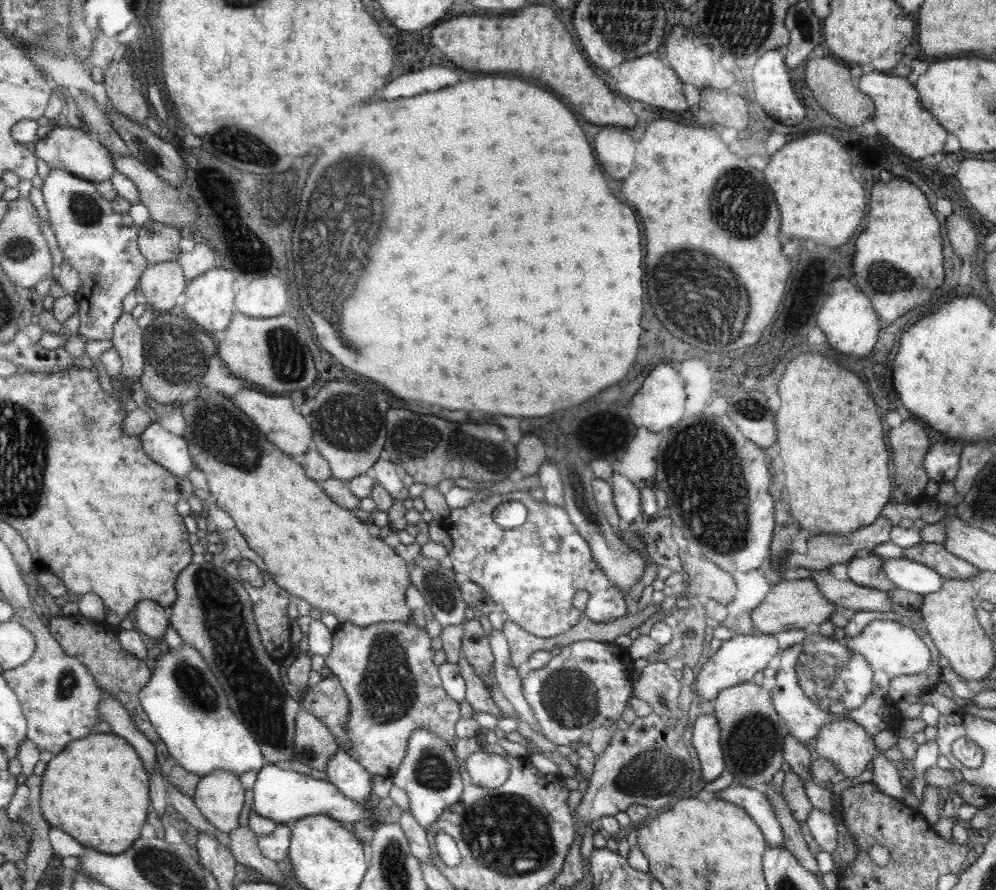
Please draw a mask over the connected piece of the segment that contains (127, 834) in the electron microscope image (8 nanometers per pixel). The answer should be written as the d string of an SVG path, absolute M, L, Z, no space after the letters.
M92 733L90 736L72 741L68 750L49 762L44 776L44 798L41 799L45 818L56 828L66 830L70 836L80 840L84 846L96 846L106 854L122 854L131 848L148 816L148 776L146 767L140 762L139 753L124 737L116 733Z

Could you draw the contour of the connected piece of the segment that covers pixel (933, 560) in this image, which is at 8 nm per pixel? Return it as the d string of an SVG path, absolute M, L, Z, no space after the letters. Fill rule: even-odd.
M918 542L912 548L902 549L904 558L918 561L940 573L944 580L965 580L978 574L979 568L950 554L943 543Z

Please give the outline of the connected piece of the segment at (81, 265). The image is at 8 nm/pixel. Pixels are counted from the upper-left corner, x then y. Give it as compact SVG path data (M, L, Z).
M52 170L42 187L46 205L48 206L50 221L59 238L59 247L65 259L77 269L83 280L83 286L77 299L81 304L82 334L92 340L113 340L115 328L124 316L124 298L135 290L138 280L150 265L139 247L139 227L128 214L120 214L115 209L111 199L104 198L98 184L79 178L64 170Z

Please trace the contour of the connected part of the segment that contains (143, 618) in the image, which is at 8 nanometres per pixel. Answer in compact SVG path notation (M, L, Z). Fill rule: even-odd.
M144 600L135 607L134 616L138 630L144 632L155 643L162 642L170 625L169 611L152 602L152 600Z

